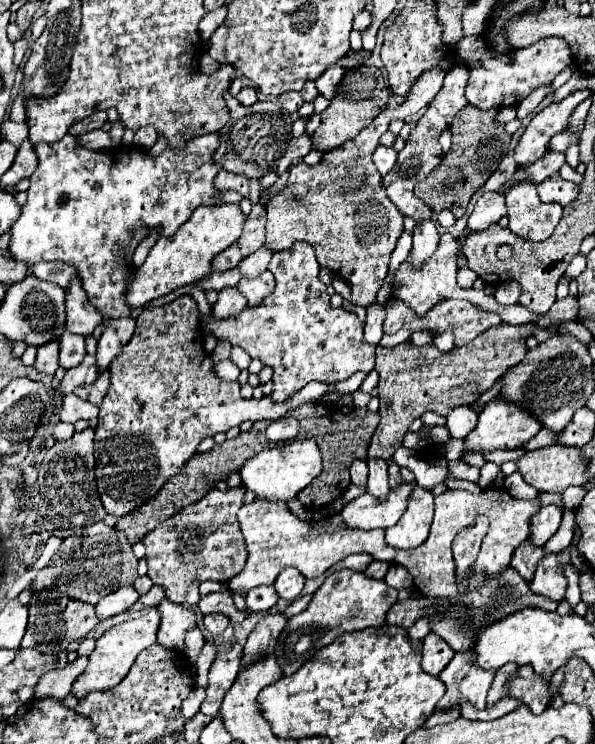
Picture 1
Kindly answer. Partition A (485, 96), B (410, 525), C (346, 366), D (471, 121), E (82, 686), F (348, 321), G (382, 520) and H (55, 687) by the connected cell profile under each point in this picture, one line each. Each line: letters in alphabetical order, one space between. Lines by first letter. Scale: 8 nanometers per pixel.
A
B
C F
D
E
G
H

